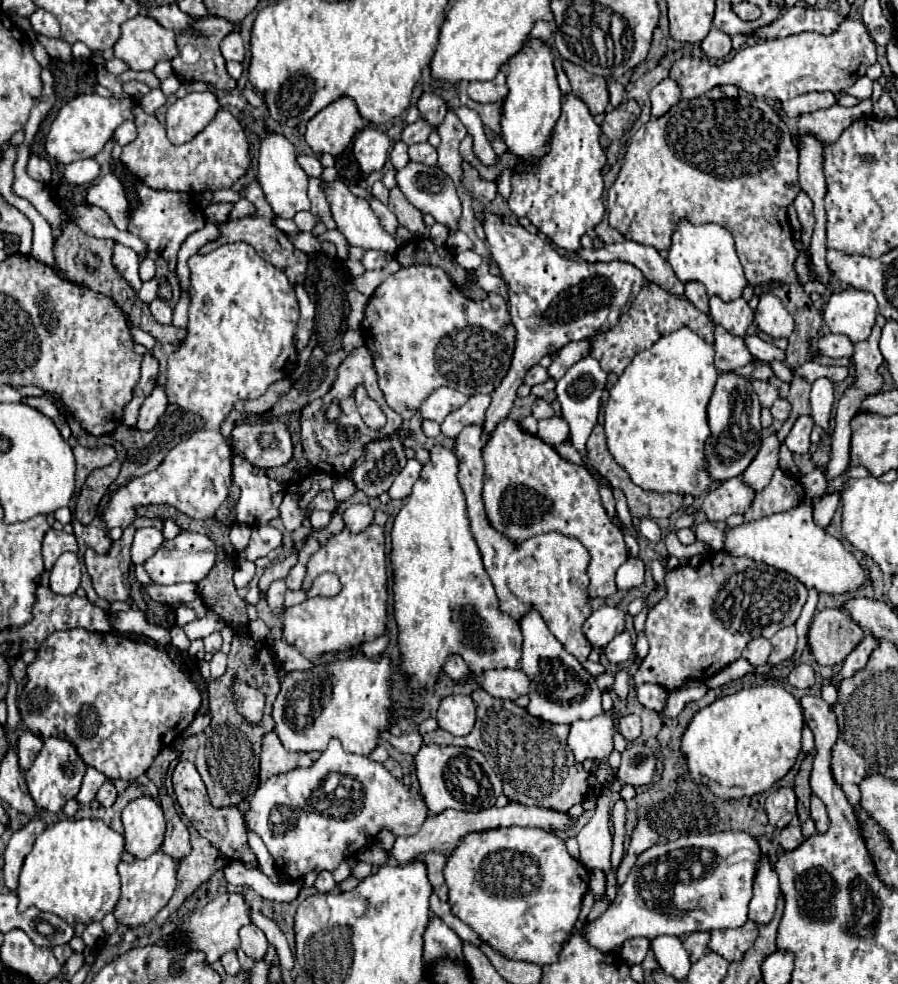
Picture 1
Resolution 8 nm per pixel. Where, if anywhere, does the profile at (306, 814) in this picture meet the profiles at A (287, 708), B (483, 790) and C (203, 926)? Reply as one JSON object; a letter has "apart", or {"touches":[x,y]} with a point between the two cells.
{"A":{"touches":[342,747]},"B":{"touches":[424,800]},"C":"apart"}

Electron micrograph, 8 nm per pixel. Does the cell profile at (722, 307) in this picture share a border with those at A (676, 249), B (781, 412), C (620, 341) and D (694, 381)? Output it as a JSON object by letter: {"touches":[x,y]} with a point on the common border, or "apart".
{"A":{"touches":[725,300]},"B":"apart","C":{"touches":[711,319]},"D":"apart"}

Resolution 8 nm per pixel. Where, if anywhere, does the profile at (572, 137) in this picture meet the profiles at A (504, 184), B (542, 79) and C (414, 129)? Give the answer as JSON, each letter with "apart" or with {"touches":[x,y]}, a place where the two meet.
{"A":{"touches":[510,184]},"B":{"touches":[552,130]},"C":"apart"}

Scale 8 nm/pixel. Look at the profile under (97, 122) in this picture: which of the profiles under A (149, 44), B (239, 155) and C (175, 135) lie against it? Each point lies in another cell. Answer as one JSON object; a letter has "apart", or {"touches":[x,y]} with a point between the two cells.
{"A":"apart","B":{"touches":[132,111]},"C":"apart"}

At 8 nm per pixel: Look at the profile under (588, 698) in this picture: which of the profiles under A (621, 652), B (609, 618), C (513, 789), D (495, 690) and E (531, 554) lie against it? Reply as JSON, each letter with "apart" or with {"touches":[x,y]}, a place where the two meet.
{"A":"apart","B":"apart","C":{"touches":[546,719]},"D":{"touches":[529,679]},"E":{"touches":[551,633]}}

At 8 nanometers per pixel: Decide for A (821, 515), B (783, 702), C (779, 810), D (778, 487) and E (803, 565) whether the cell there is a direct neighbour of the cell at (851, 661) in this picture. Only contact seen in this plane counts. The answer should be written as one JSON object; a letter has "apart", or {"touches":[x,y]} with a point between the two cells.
{"A":"apart","B":"apart","C":"apart","D":"apart","E":"apart"}

